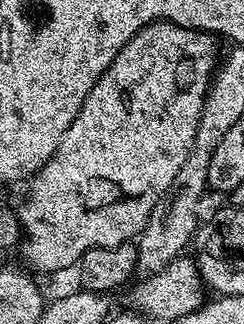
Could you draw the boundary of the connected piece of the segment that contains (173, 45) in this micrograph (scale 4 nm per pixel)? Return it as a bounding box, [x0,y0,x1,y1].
[19,21,219,274]

